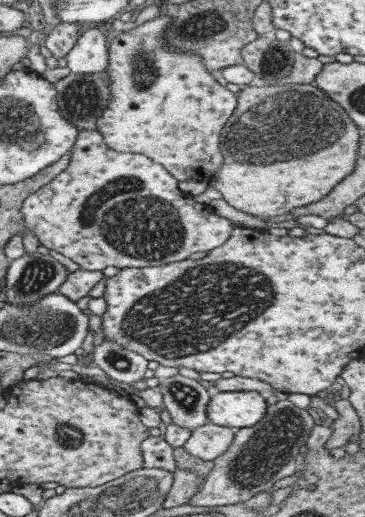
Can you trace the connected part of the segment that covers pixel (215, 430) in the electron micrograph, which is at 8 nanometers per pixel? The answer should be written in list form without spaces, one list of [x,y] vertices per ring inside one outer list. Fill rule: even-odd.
[[[208,422],[205,426],[193,430],[182,447],[201,460],[214,461],[228,449],[234,439],[235,431],[236,429],[231,427]]]

